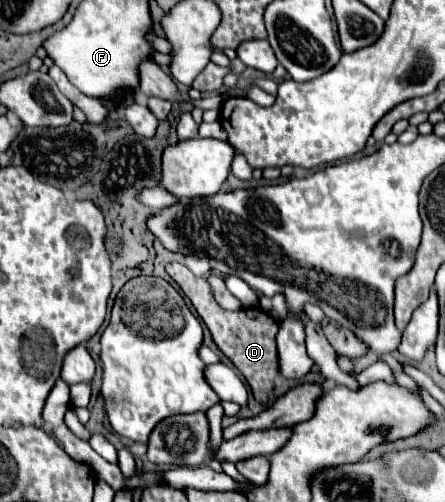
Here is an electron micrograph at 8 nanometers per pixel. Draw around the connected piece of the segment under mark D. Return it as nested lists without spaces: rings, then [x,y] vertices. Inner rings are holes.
[[[169,263],[167,273],[177,281],[177,285],[183,289],[183,293],[191,299],[193,307],[197,309],[199,317],[211,331],[211,337],[215,345],[223,351],[223,355],[241,371],[241,375],[247,379],[251,385],[253,397],[259,403],[267,403],[269,393],[273,389],[273,381],[277,377],[277,349],[275,349],[275,335],[279,331],[279,321],[273,319],[269,313],[265,313],[259,307],[251,309],[241,309],[237,313],[233,311],[223,311],[213,295],[209,293],[209,283],[201,277],[195,277],[185,265],[181,263]]]

